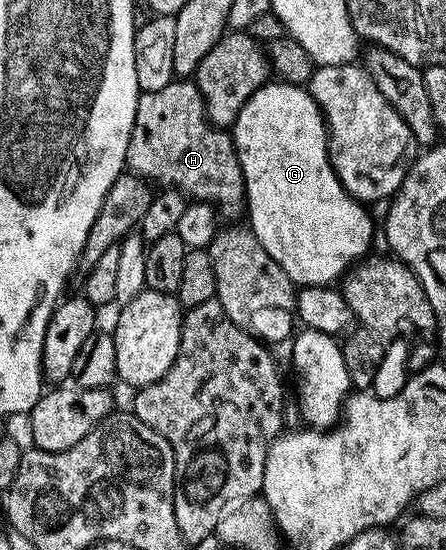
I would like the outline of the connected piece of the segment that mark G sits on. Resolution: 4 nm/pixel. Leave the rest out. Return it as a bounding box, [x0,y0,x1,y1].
[232,80,374,287]

